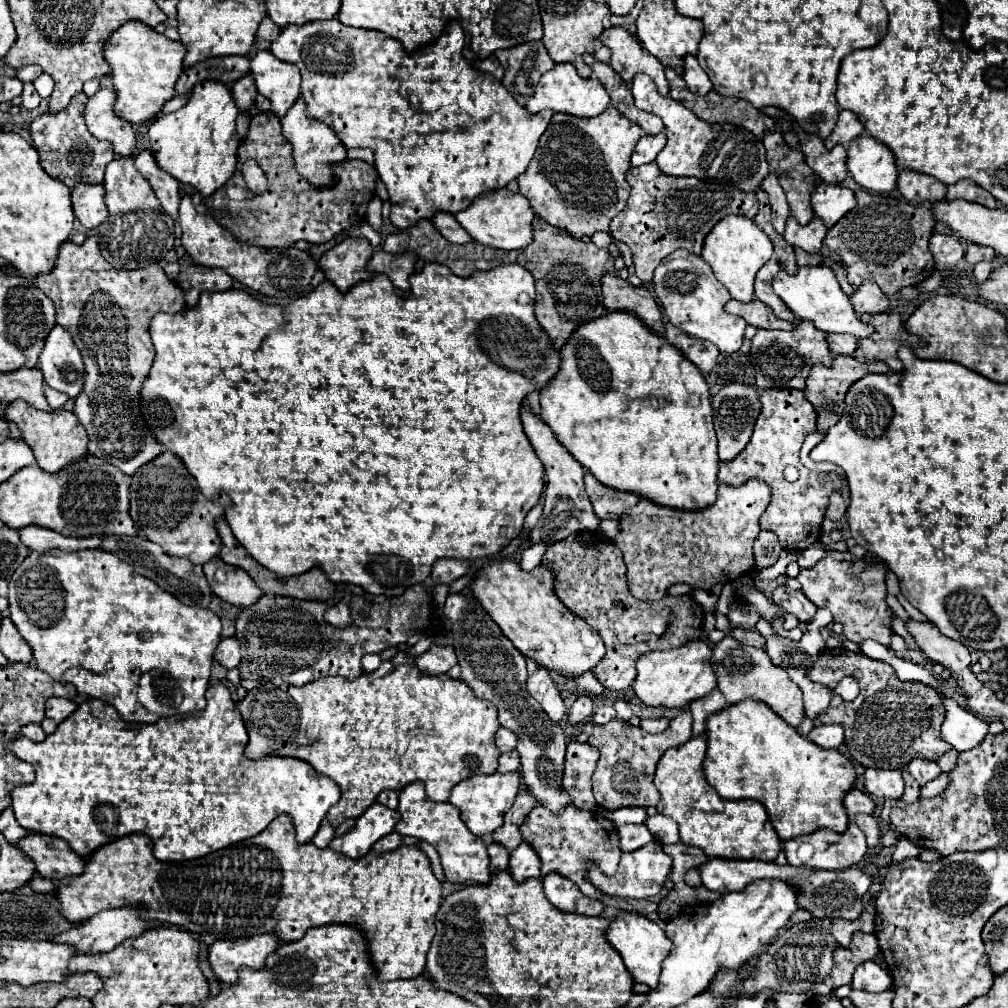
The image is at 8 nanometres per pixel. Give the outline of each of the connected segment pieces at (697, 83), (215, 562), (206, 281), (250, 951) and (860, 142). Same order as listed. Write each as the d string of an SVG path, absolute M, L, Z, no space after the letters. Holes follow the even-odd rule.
M693 55L685 61L685 75L683 75L683 79L687 81L689 91L695 93L695 95L707 95L713 89L707 73L701 69L701 65L697 63L697 59Z
M219 557L211 559L209 563L205 563L203 569L205 569L205 575L207 575L207 579L209 579L209 585L211 585L213 593L215 593L217 597L221 597L223 601L231 603L231 605L249 607L249 605L253 605L255 599L259 599L261 593L263 593L245 571L223 563ZM217 569L225 571L225 581L221 581L221 583L213 579Z
M189 255L179 259L179 265L181 265L181 275L177 283L185 293L187 307L195 307L203 291L227 291L233 287L233 279L225 271L197 267L189 259Z
M273 935L241 937L235 941L215 941L207 951L207 961L221 983L235 983L239 967L261 969L267 955L271 955L281 943Z
M869 135L857 137L847 149L847 169L851 177L869 191L889 193L897 183L893 151Z

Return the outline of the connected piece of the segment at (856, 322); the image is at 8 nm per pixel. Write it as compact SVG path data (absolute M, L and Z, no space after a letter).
M825 265L817 267L799 267L795 275L787 275L785 271L779 271L779 275L773 279L775 293L783 299L783 303L795 313L797 319L813 321L817 329L825 333L849 333L857 339L865 339L873 333L873 325L863 323L857 313L851 307L849 297L841 291L833 271Z

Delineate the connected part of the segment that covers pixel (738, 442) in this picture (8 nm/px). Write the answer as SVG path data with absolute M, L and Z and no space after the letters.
M745 383L725 385L713 397L713 419L715 419L717 439L719 439L719 459L721 461L731 461L745 449L745 445L751 439L753 425L755 425L755 419L757 419L759 411L761 411L759 391L751 385L745 385Z

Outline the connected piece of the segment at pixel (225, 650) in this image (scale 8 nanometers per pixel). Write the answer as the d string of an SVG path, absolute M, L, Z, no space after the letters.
M227 637L221 639L221 643L215 649L215 659L225 667L225 669L233 669L239 665L241 655L239 655L239 643L235 637Z

